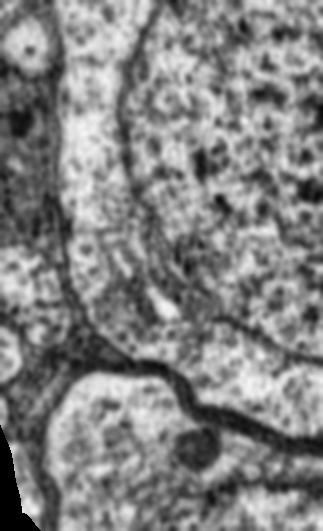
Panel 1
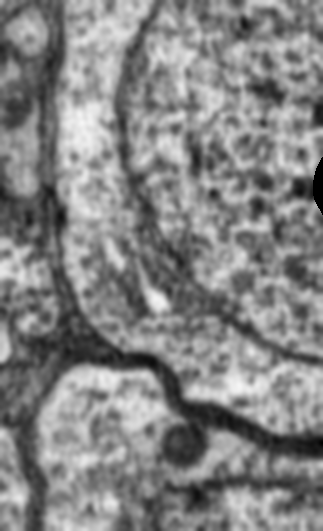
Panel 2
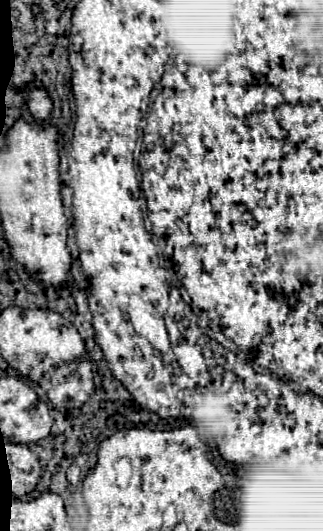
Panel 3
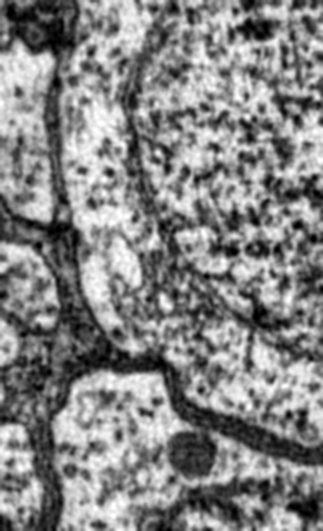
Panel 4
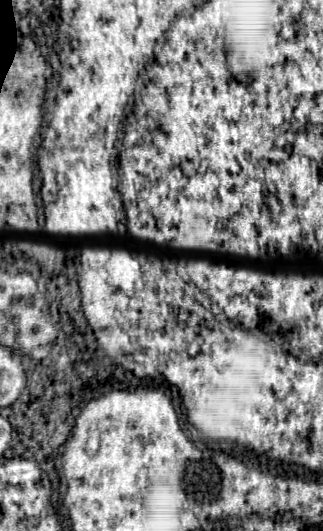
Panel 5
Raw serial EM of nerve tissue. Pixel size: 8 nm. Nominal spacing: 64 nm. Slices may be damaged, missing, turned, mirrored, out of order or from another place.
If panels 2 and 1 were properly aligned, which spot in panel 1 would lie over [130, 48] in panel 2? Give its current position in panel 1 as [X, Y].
[130, 57]

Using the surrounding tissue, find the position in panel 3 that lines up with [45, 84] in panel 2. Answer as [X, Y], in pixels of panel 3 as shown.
[60, 153]

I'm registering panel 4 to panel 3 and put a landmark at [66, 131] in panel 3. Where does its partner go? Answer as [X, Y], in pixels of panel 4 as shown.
[60, 62]

